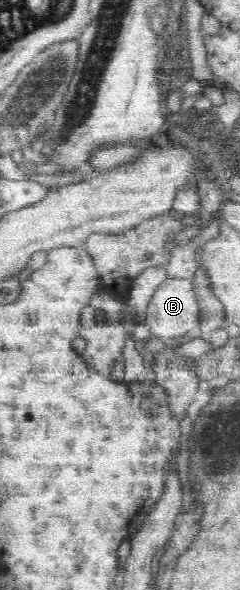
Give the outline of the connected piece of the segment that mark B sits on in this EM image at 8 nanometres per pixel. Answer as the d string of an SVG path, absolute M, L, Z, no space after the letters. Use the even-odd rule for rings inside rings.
M170 277L163 280L155 288L155 292L149 298L147 306L143 306L143 323L149 328L151 334L161 339L176 338L191 332L195 328L199 329L199 306L195 303L191 280Z

